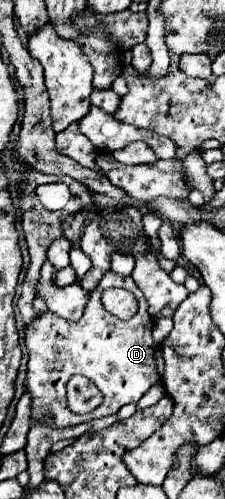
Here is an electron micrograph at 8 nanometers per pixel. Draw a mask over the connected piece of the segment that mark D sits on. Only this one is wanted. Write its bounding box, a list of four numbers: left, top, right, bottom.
[25,271,163,427]

